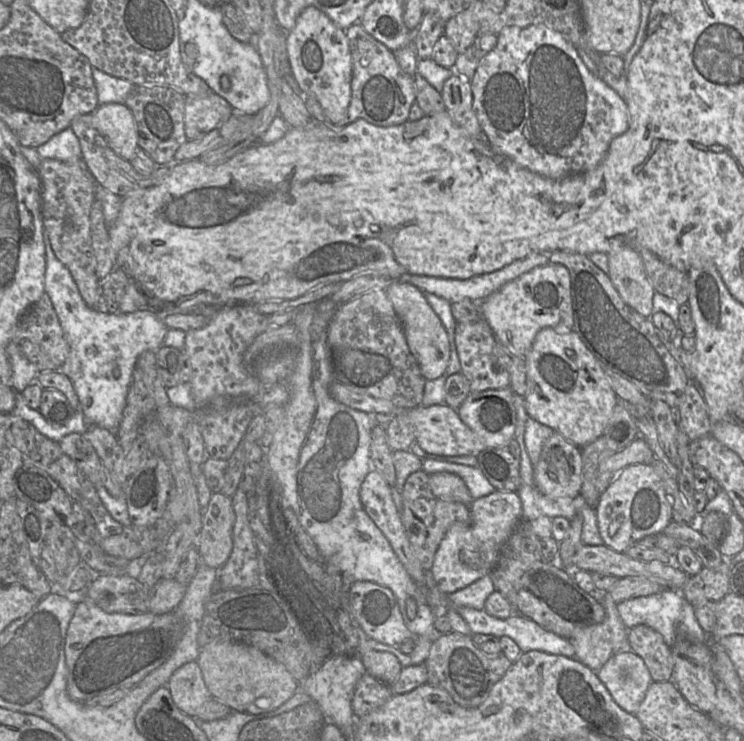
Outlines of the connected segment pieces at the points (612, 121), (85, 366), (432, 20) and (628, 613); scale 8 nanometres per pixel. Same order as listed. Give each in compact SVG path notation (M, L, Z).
M543 21L527 27L508 26L503 28L497 34L495 48L482 55L470 84L473 94L473 109L487 144L492 150L509 158L517 165L549 179L560 180L596 168L605 157L612 140L624 134L629 127L629 112L624 99L586 67L576 47L563 34Z
M47 238L45 246L45 294L53 304L69 346L69 355L61 372L71 380L89 424L114 432L122 418L138 357L144 351L160 348L168 329L150 309L111 314L88 306L70 271L57 259Z
M424 13L420 25L412 31L411 42L419 59L431 59L433 48L444 34L444 23L432 13Z
M662 589L653 595L622 601L617 603L616 607L622 622L628 629L638 625L649 626L662 634L665 642L670 646L677 641L677 637L692 643L710 644L709 634L701 628L694 615L695 608L678 590Z

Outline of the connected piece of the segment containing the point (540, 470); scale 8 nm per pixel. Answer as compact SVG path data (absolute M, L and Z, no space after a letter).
M554 432L543 445L534 468L534 479L539 490L548 497L575 498L581 492L582 470L581 448Z

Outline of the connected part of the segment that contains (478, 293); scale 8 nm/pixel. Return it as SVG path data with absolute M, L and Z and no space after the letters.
M534 253L523 259L516 260L501 269L493 272L476 275L467 279L442 278L426 275L403 274L399 280L409 282L418 287L422 292L432 293L438 297L444 298L451 303L468 298L472 301L483 301L493 292L500 289L503 285L517 279L521 275L532 269L544 266L550 263L547 253Z

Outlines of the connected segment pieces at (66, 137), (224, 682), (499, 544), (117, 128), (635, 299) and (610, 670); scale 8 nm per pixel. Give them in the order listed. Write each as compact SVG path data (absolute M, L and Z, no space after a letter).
M66 128L36 148L43 159L60 161L82 160L79 140L71 128Z
M219 641L208 644L200 649L196 662L213 698L234 712L256 715L273 711L299 689L299 683L283 664L244 643Z
M495 490L473 499L469 505L471 525L454 524L442 539L430 569L430 574L444 594L450 595L478 579L490 575L501 549L522 519L522 503L517 492Z
M125 104L99 105L91 113L94 127L106 139L111 149L125 160L130 160L138 148L137 124Z
M623 246L608 254L607 274L627 305L645 317L651 316L655 289L636 248Z
M633 651L620 652L595 672L614 701L635 715L653 681L643 659Z

